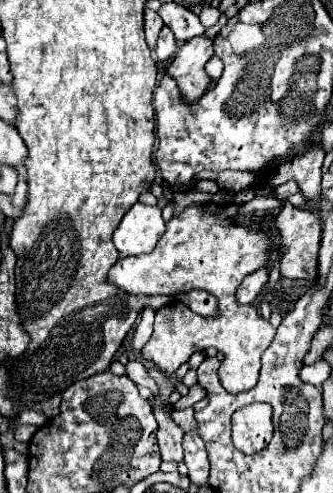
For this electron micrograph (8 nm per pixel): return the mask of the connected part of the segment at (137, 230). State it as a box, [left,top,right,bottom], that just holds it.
[113,203,165,255]

